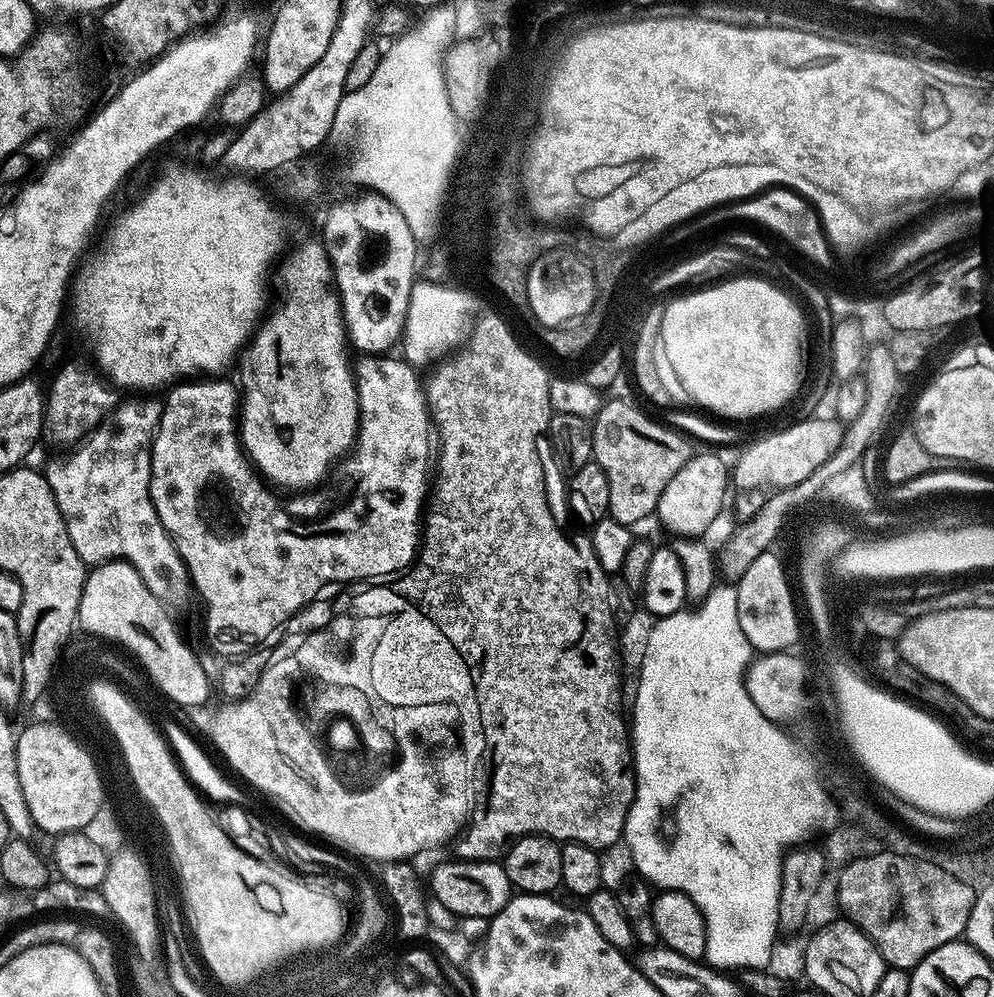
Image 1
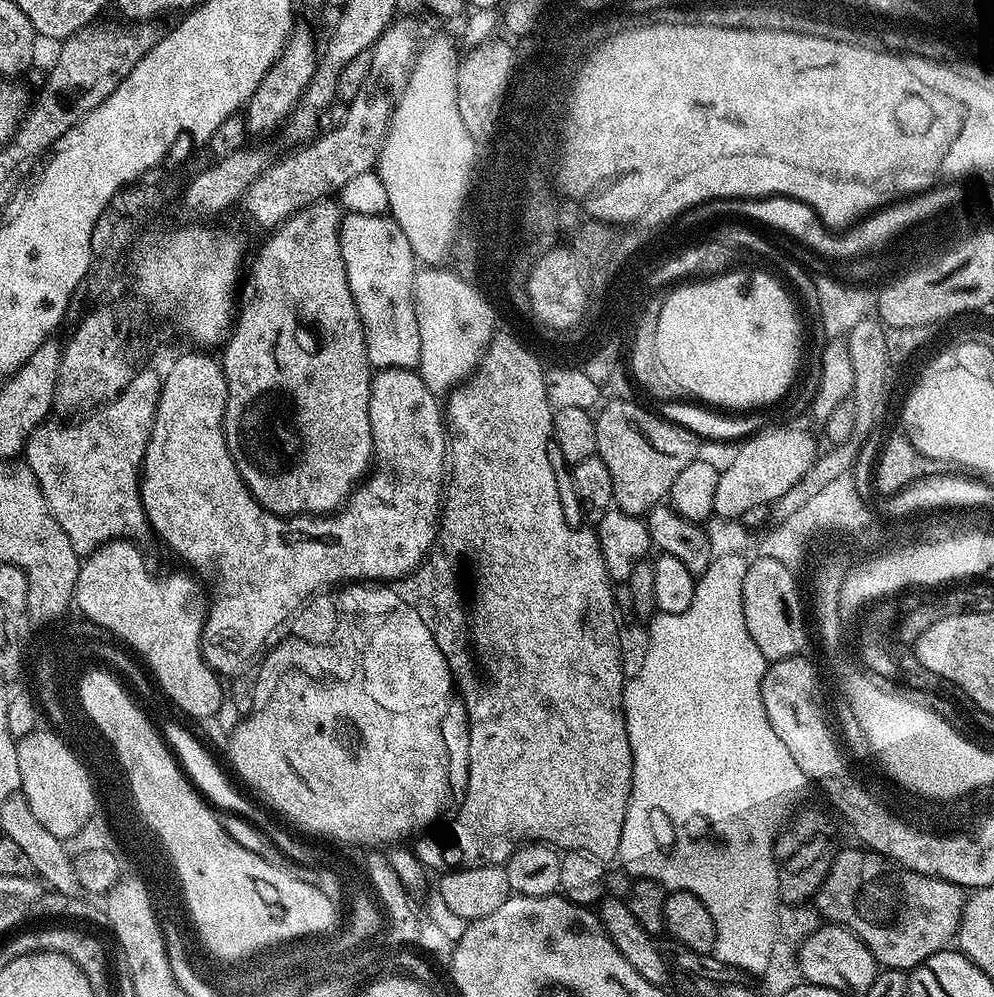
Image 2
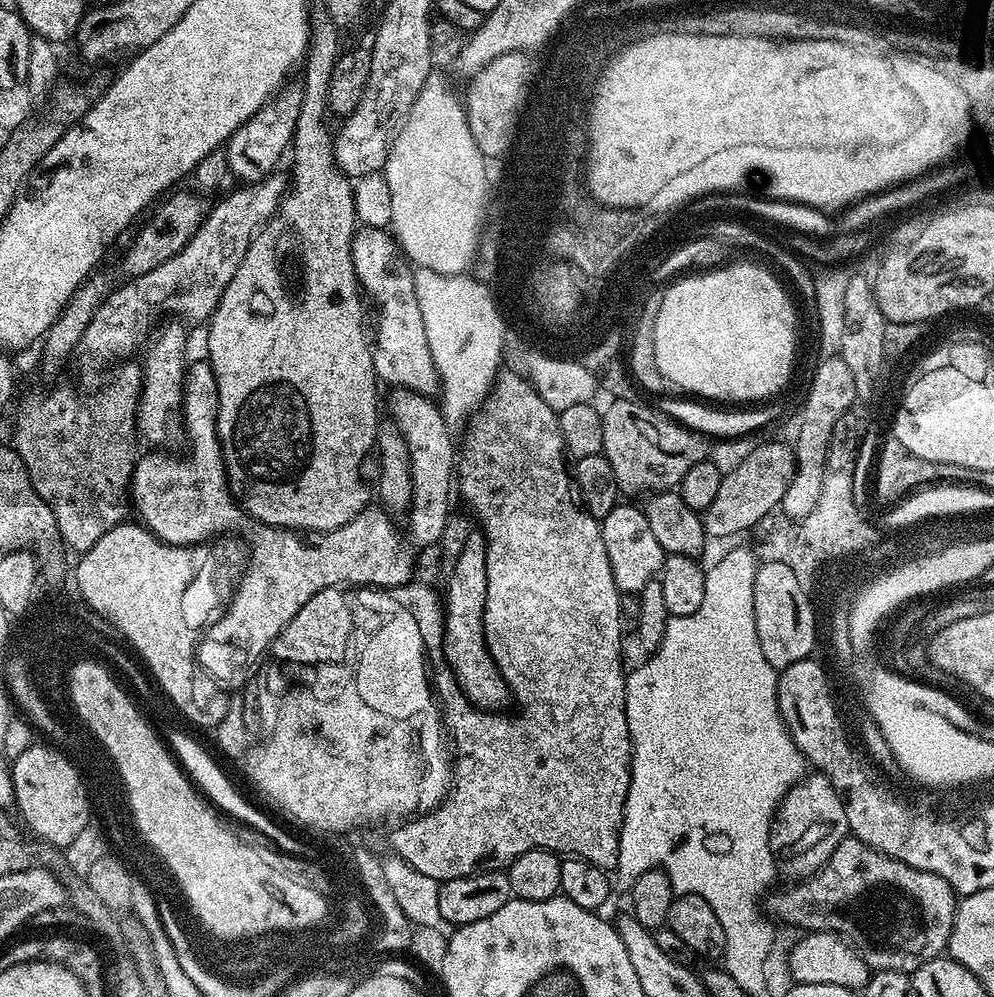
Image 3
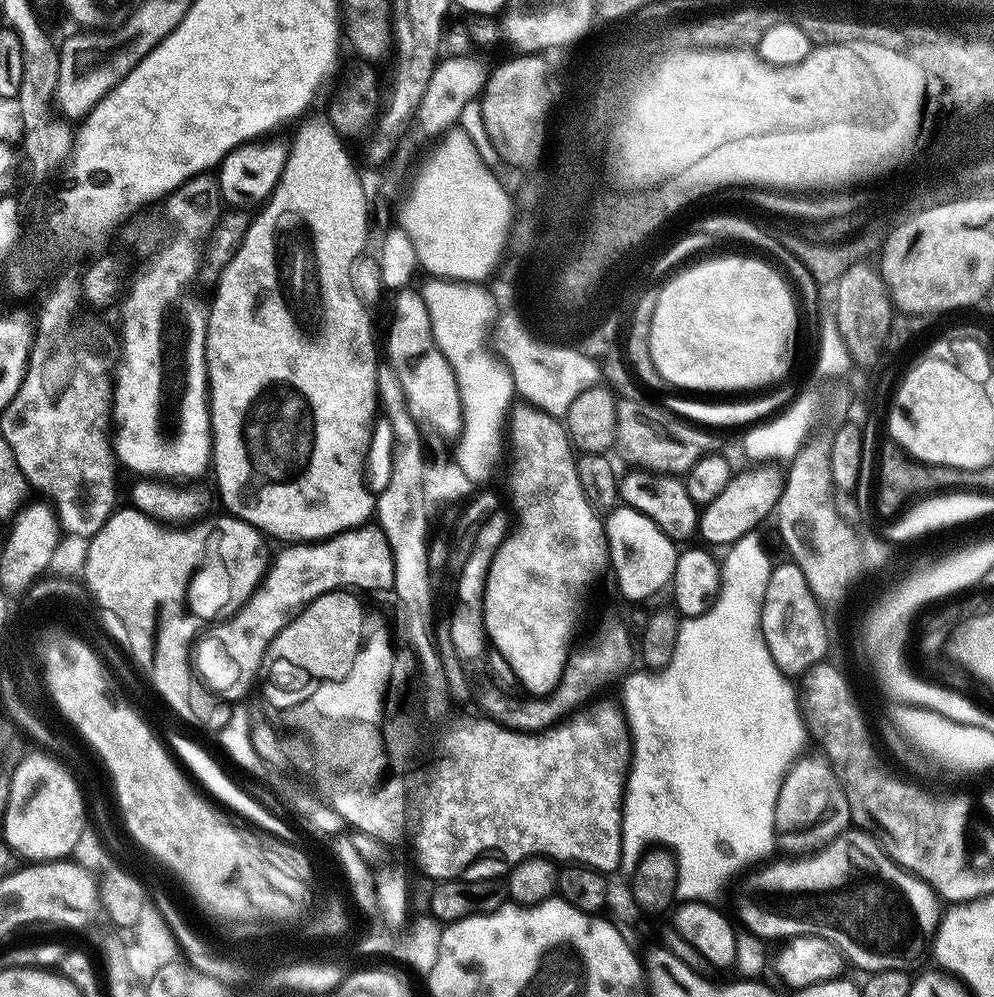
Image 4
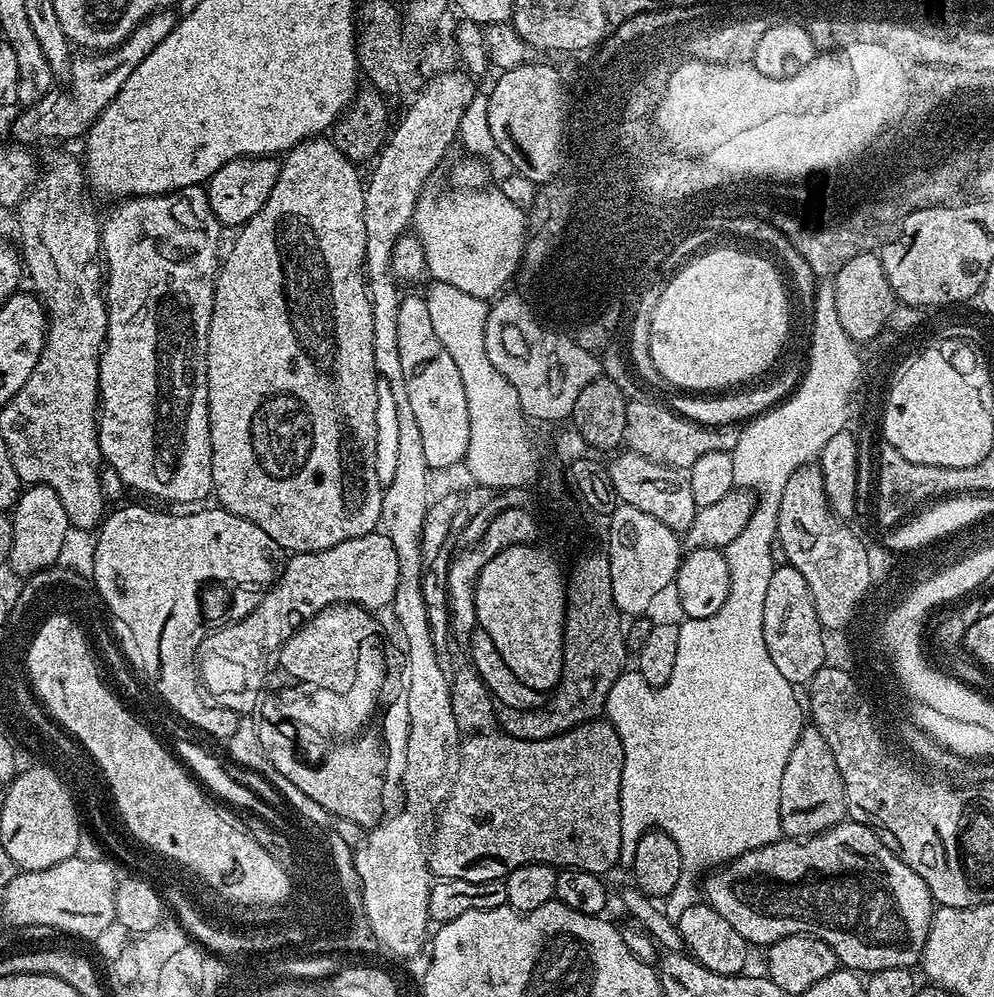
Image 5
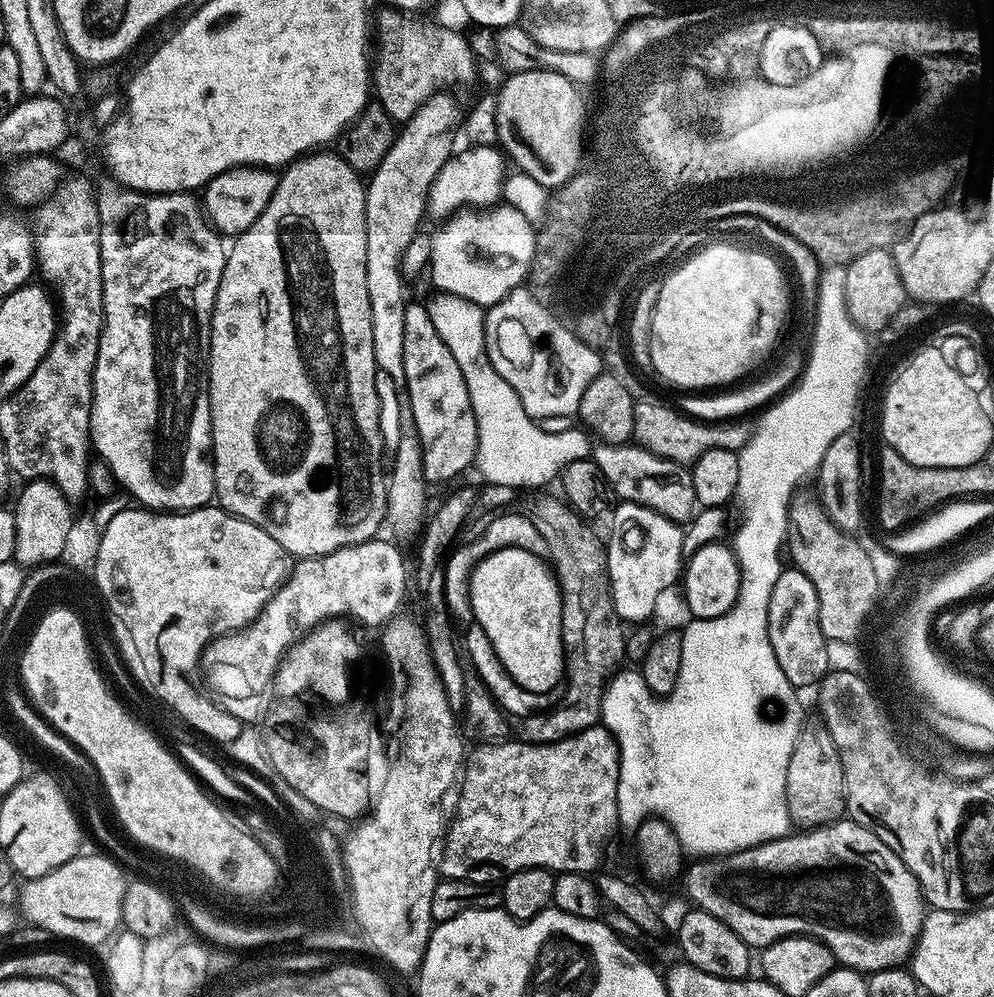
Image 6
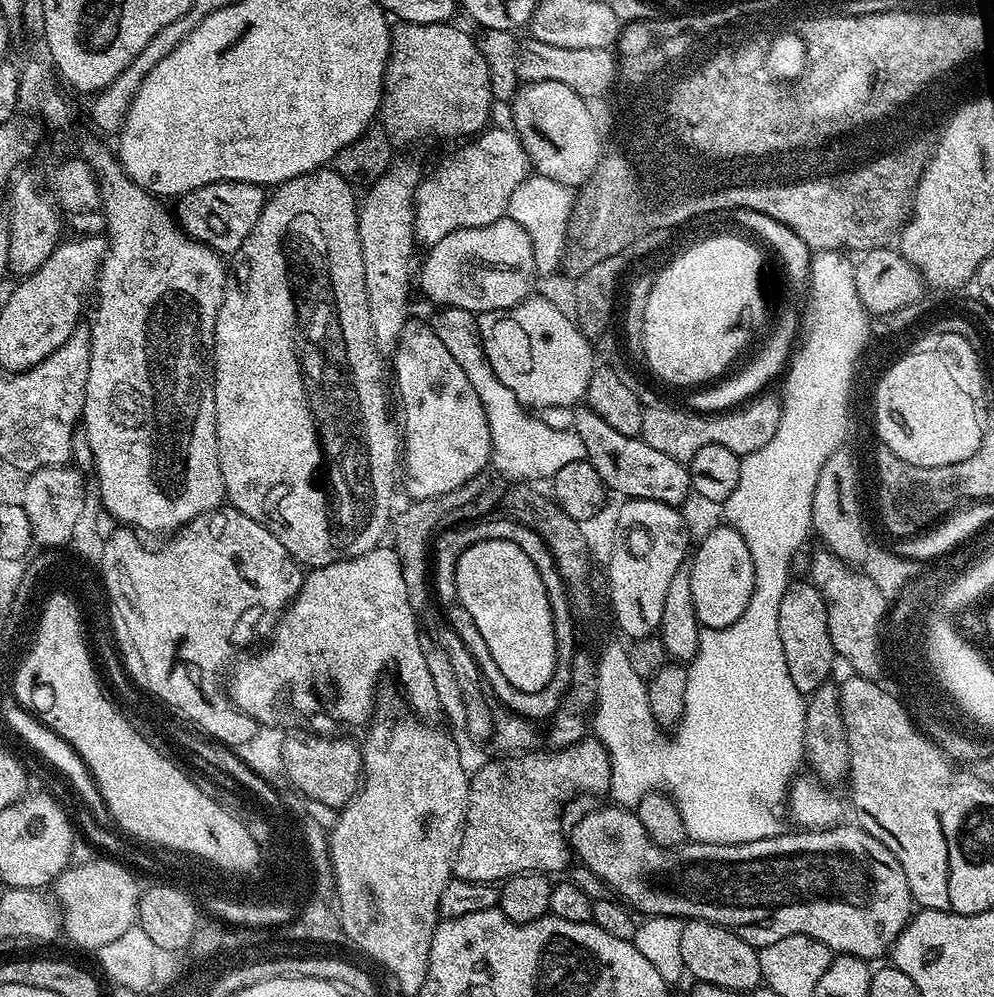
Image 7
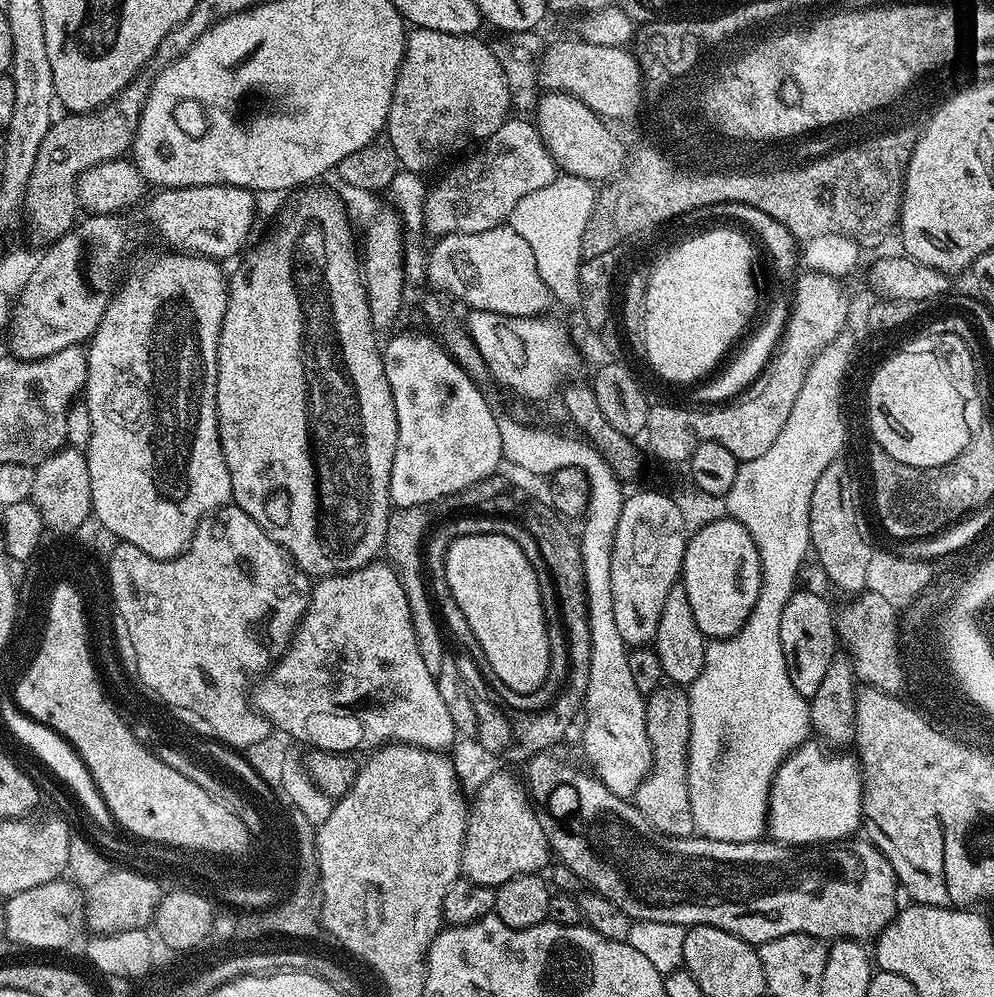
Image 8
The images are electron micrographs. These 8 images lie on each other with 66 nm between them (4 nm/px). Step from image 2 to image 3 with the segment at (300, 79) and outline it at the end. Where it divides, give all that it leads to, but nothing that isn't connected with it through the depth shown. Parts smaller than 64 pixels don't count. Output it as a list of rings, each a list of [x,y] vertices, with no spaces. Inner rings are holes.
[[[285,83],[284,87],[279,92],[273,95],[272,99],[267,100],[257,112],[250,117],[245,124],[241,124],[240,128],[232,137],[228,139],[226,149],[228,152],[228,171],[234,177],[237,176],[237,181],[240,182],[255,182],[261,180],[263,176],[272,175],[276,164],[280,160],[280,155],[289,151],[292,143],[292,135],[296,133],[296,123],[298,122],[298,110],[302,110],[302,98],[304,97],[303,87],[299,83]]]

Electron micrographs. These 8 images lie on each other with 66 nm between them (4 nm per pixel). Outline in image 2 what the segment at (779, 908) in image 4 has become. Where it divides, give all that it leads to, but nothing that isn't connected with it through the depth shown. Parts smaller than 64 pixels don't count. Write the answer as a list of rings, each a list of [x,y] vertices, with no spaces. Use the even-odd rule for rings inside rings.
[[[863,846],[855,847],[848,848],[845,852],[837,851],[832,857],[828,876],[814,897],[815,911],[827,923],[849,928],[868,947],[870,954],[874,954],[881,969],[911,970],[926,962],[926,958],[945,951],[951,945],[948,943],[957,939],[960,930],[960,919],[966,903],[965,889],[940,876],[914,872],[903,864],[888,860],[876,852],[869,852]]]

